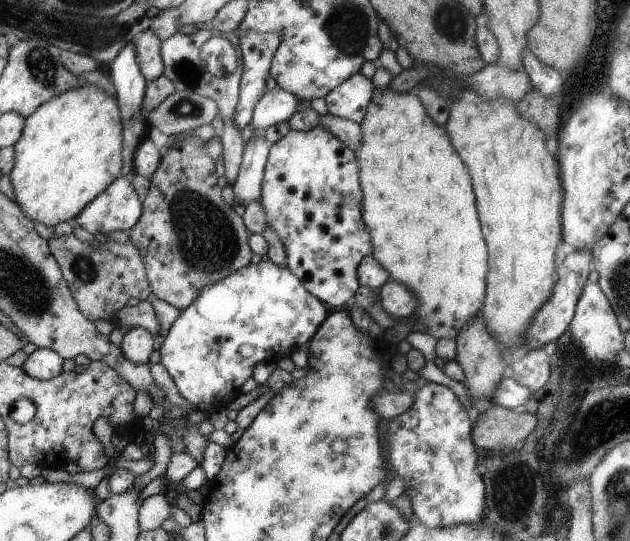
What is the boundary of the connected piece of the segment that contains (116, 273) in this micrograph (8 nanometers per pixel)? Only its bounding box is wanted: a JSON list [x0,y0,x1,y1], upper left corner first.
[48,233,151,324]

